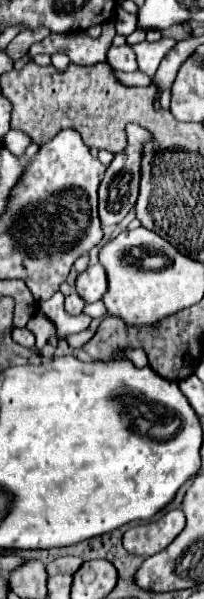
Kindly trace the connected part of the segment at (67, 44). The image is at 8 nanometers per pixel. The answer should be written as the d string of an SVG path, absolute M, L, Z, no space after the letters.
M106 22L102 26L102 36L100 38L90 38L86 32L74 34L74 36L62 36L62 34L50 34L42 42L34 44L28 50L28 56L34 58L36 54L56 54L62 52L66 54L74 64L90 66L100 62L105 62L106 54L112 45L116 30L112 22Z

